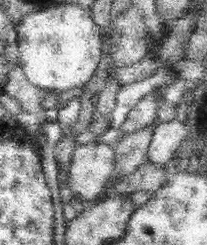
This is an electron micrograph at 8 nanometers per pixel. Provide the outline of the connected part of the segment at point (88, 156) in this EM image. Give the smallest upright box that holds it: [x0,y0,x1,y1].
[69,141,115,201]

